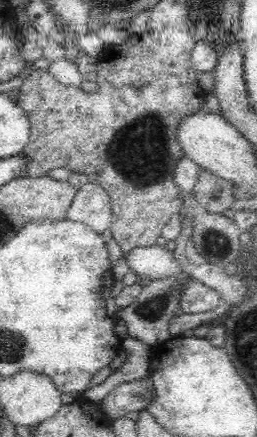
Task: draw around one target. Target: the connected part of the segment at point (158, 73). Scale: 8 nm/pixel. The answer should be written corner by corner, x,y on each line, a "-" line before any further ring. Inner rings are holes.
169,27
160,31
147,30
143,34
125,38
117,45
105,45
96,61
98,89
87,93
79,87
57,82
44,66
32,70
19,88
17,102
30,121
30,140
24,151
29,164
24,176
41,178
51,168
69,168
72,173
85,175
109,193
112,238
127,256
138,249
156,246
162,230
178,212
180,190
174,182
175,163
183,156
175,137
177,120
202,104
204,92
197,80
197,71
191,65
191,52
197,39
179,34

